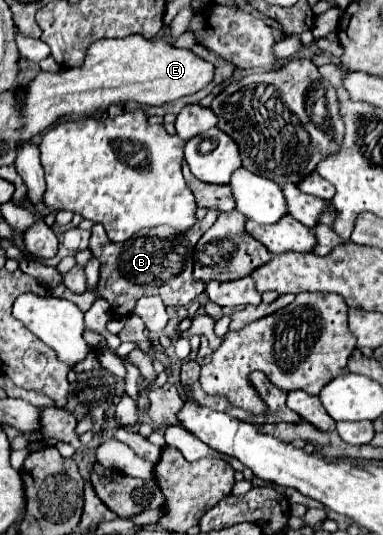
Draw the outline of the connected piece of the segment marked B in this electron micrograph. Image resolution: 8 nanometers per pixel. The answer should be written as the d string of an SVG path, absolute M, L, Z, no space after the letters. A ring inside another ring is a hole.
M208 211L202 221L196 221L196 225L192 229L186 229L184 233L176 233L174 229L156 227L156 229L136 233L126 243L112 243L106 237L102 225L96 223L92 227L92 237L90 237L90 251L102 263L100 265L100 281L96 285L96 291L84 291L82 295L76 295L68 287L58 285L52 289L52 295L74 301L82 311L88 311L92 307L94 299L102 297L110 303L114 317L132 315L136 301L144 295L158 295L158 297L162 297L164 305L172 305L172 307L188 305L204 291L204 283L194 281L194 277L192 277L194 245L208 231L208 227L214 225L218 215L220 215L218 211Z

